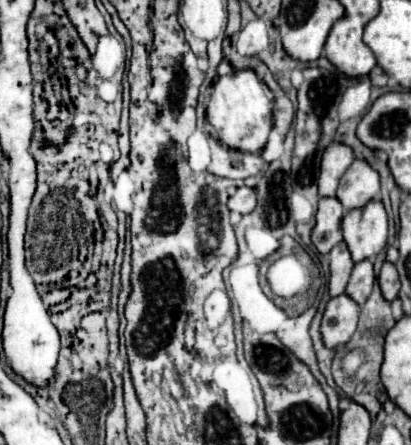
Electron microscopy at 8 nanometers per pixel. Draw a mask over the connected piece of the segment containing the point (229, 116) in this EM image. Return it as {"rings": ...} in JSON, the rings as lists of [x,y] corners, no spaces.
{"rings":[[[246,68],[228,76],[218,76],[214,80],[214,92],[206,108],[206,118],[226,146],[240,148],[244,152],[260,152],[272,130],[272,102],[266,98],[262,80],[258,80],[256,72]]]}

